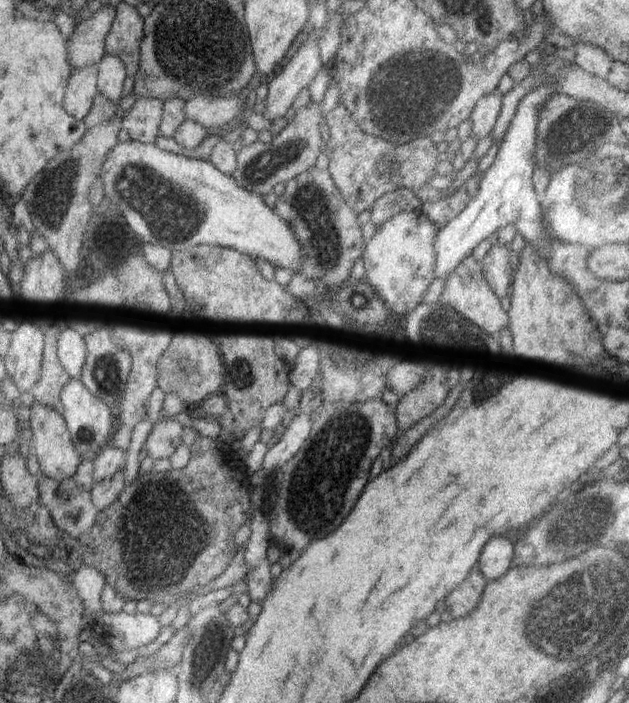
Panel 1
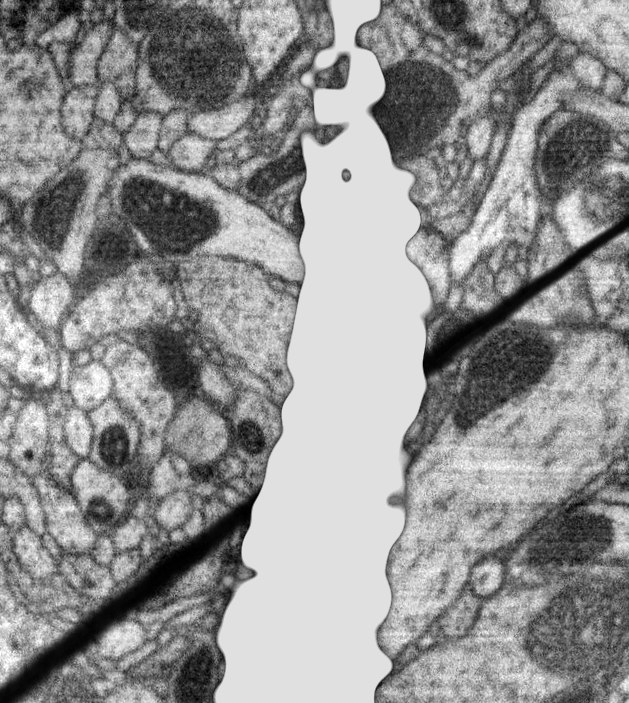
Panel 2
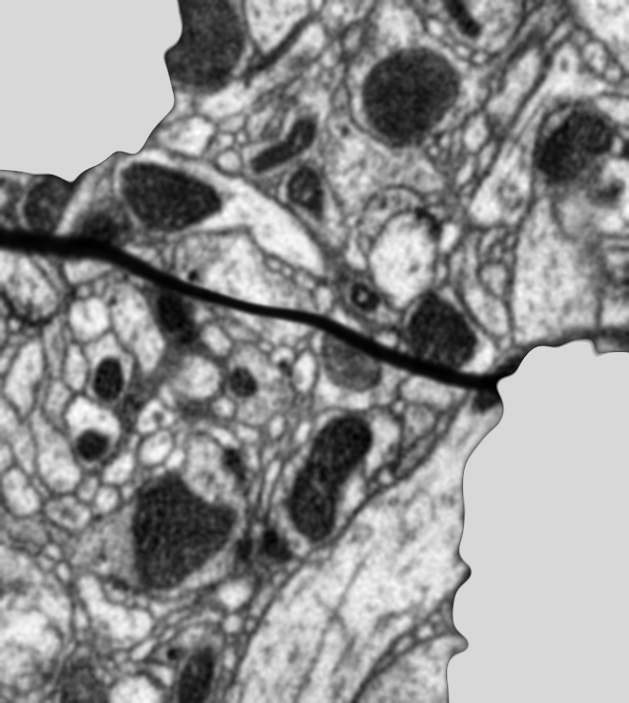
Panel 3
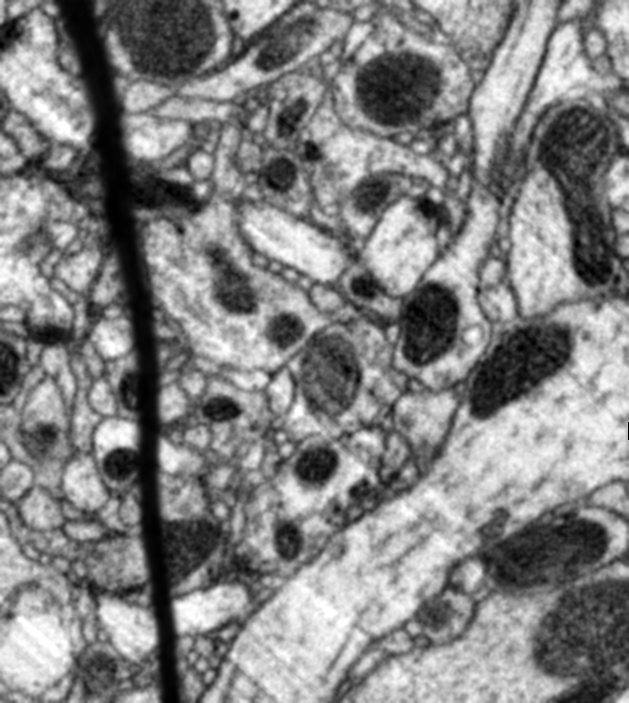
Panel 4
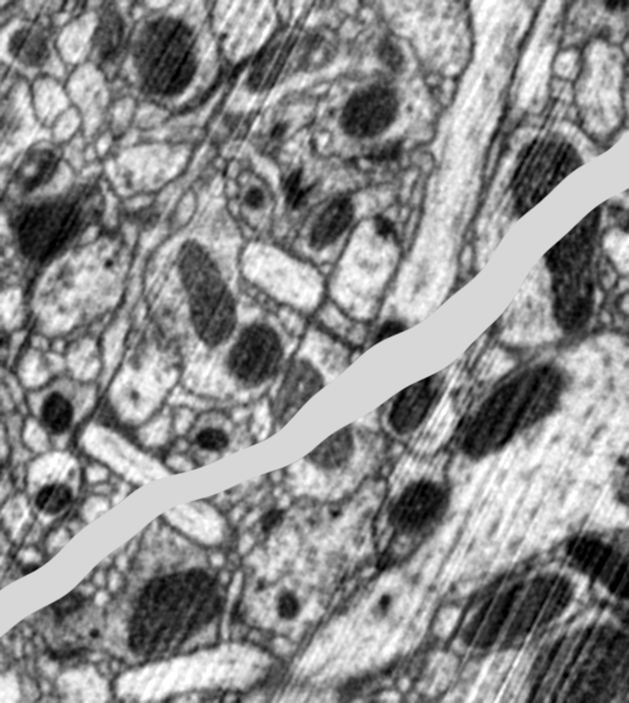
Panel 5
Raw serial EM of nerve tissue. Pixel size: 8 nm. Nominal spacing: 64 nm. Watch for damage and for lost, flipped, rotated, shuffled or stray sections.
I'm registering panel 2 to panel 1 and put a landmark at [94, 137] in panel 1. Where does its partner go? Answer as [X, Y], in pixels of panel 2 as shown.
[93, 156]

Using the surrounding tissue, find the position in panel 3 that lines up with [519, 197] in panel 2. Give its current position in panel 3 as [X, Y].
[515, 187]

